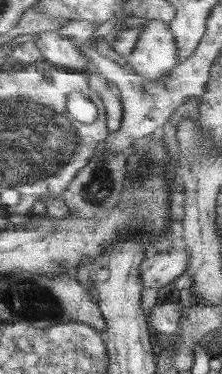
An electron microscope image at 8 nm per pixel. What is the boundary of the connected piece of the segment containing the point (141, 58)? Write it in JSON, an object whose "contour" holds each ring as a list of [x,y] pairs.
{"contour":[[[149,20],[140,28],[141,35],[128,57],[130,67],[137,75],[157,81],[181,62],[174,31],[161,20]]]}

